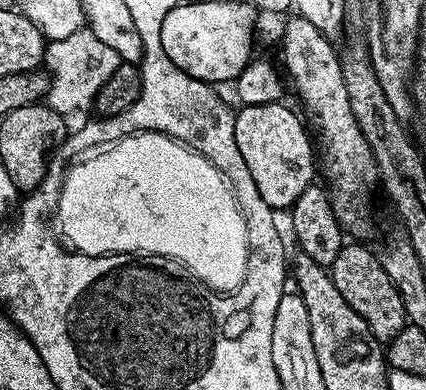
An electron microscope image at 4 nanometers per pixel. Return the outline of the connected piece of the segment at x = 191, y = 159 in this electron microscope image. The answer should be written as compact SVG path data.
M135 131L69 164L54 220L60 223L59 235L87 256L127 252L175 260L214 292L233 292L246 277L246 222L231 186L202 153L162 132Z

